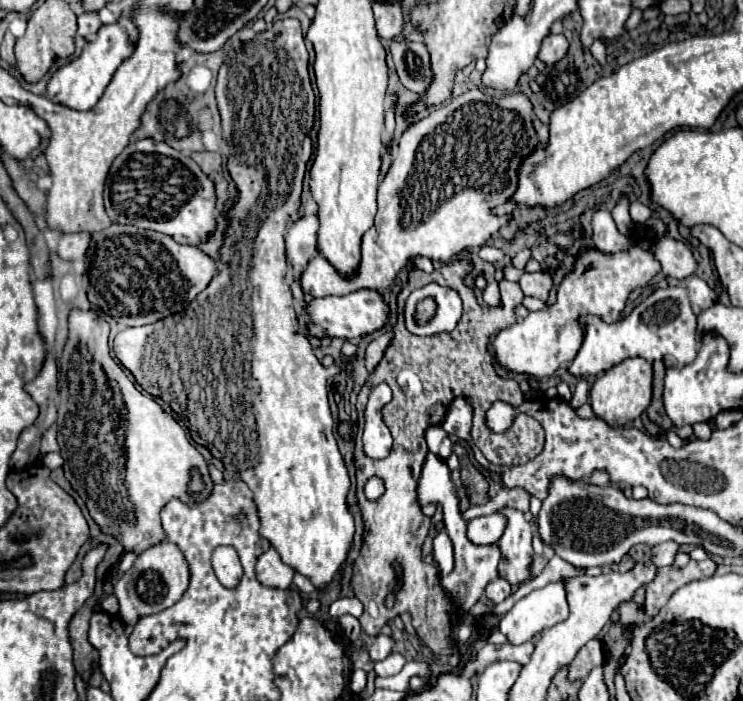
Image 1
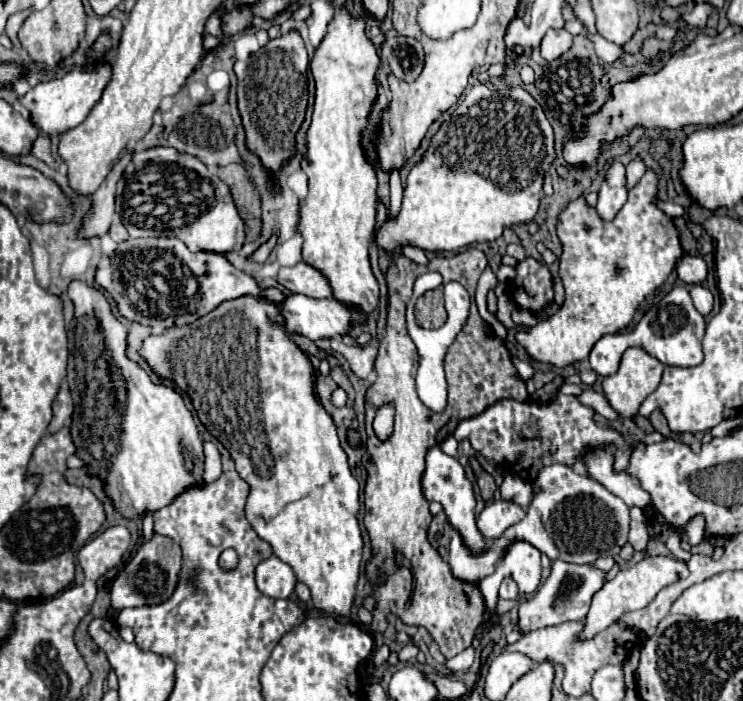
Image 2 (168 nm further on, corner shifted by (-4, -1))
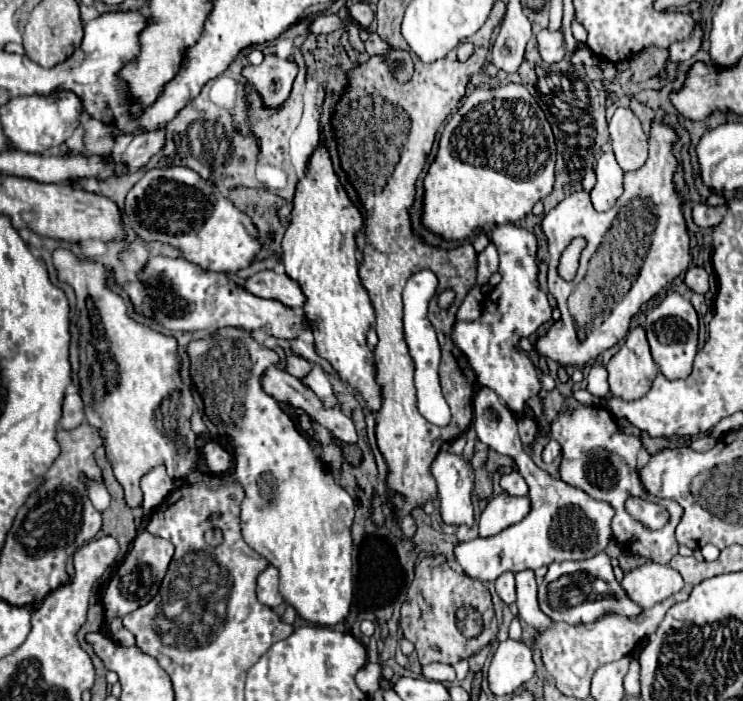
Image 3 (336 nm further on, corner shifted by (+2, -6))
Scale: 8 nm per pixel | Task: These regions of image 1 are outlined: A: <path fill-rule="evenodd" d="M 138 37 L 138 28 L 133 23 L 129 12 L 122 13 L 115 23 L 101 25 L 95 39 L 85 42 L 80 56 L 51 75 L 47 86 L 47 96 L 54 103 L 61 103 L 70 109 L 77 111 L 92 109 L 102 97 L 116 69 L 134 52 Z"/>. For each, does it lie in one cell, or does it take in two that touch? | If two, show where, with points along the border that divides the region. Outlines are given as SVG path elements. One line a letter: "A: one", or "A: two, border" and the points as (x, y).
A: one

